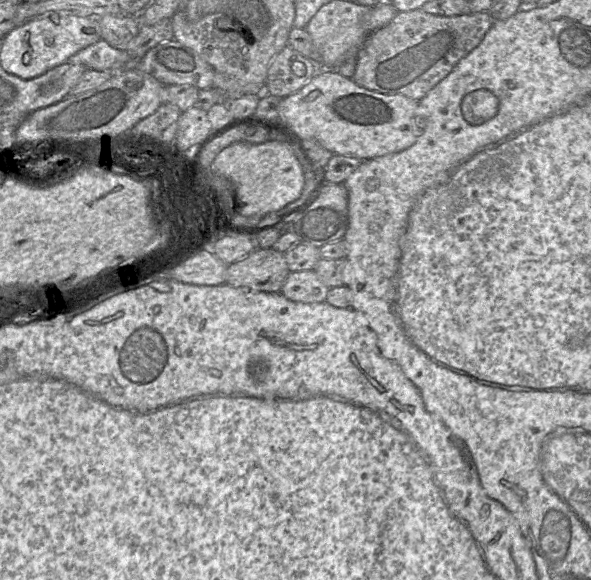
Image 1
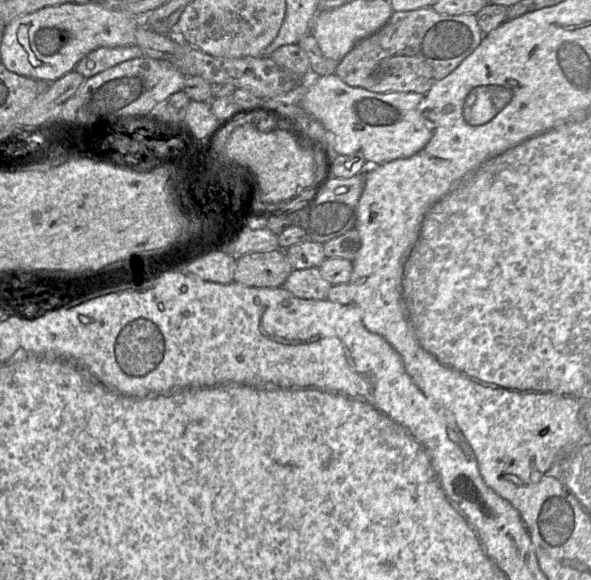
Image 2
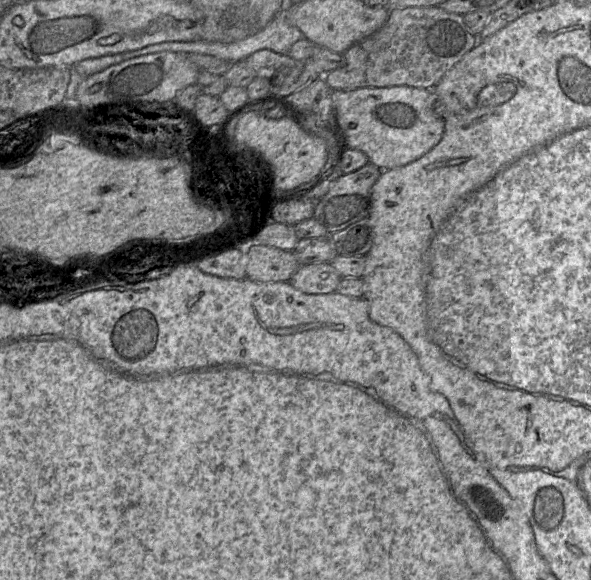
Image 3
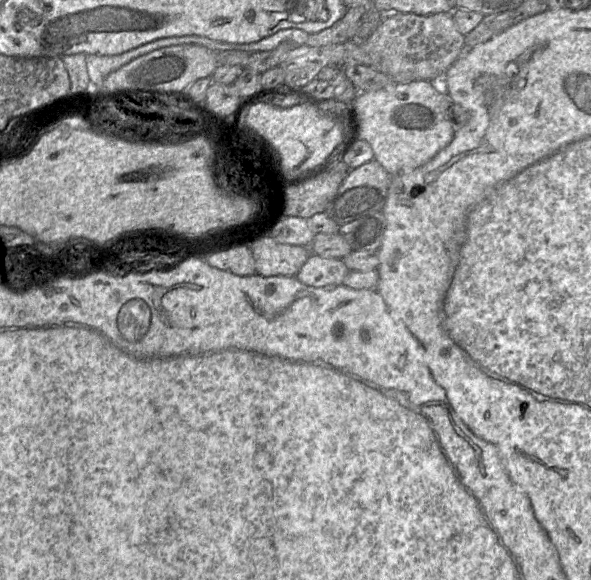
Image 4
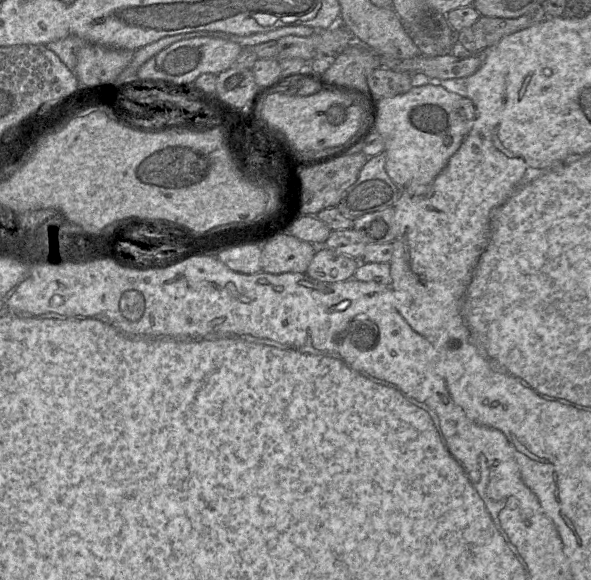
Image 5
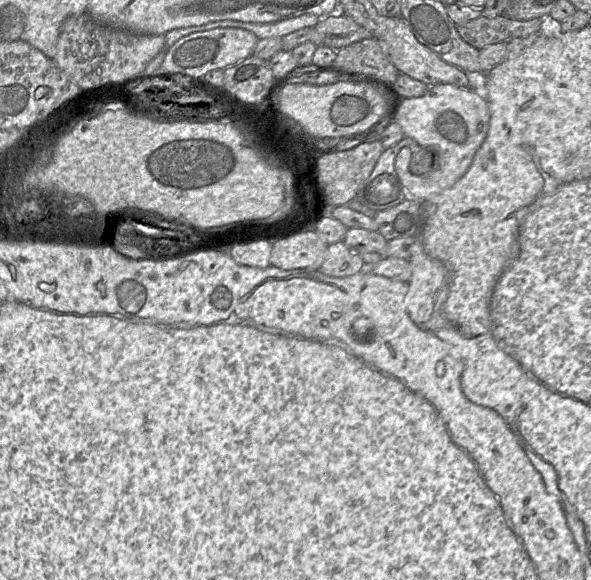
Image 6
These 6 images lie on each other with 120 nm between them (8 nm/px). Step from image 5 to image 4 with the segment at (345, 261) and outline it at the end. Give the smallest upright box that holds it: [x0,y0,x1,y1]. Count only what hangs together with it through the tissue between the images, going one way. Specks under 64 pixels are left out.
[296,254,349,287]

